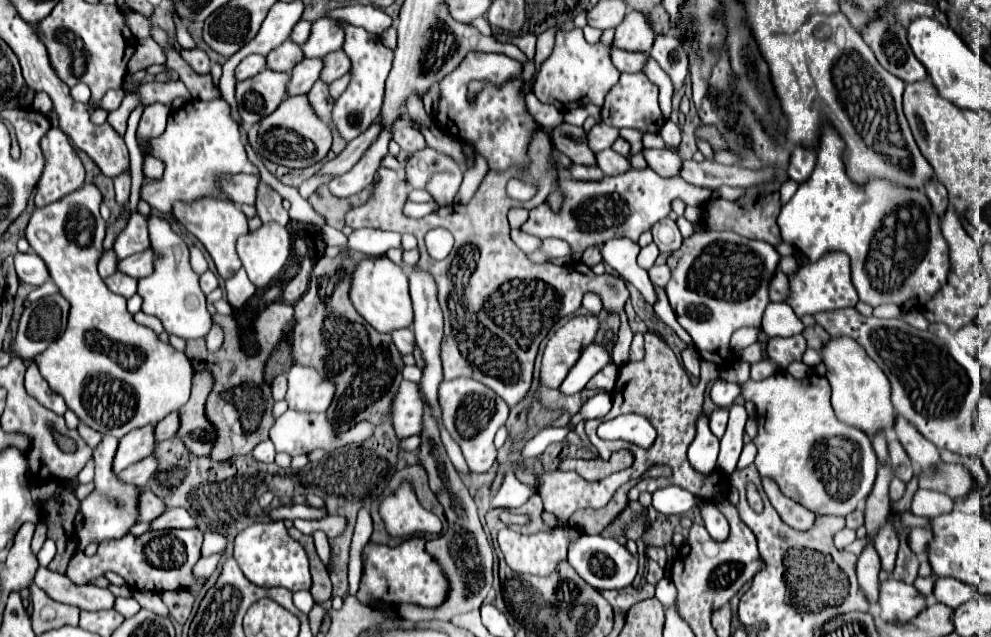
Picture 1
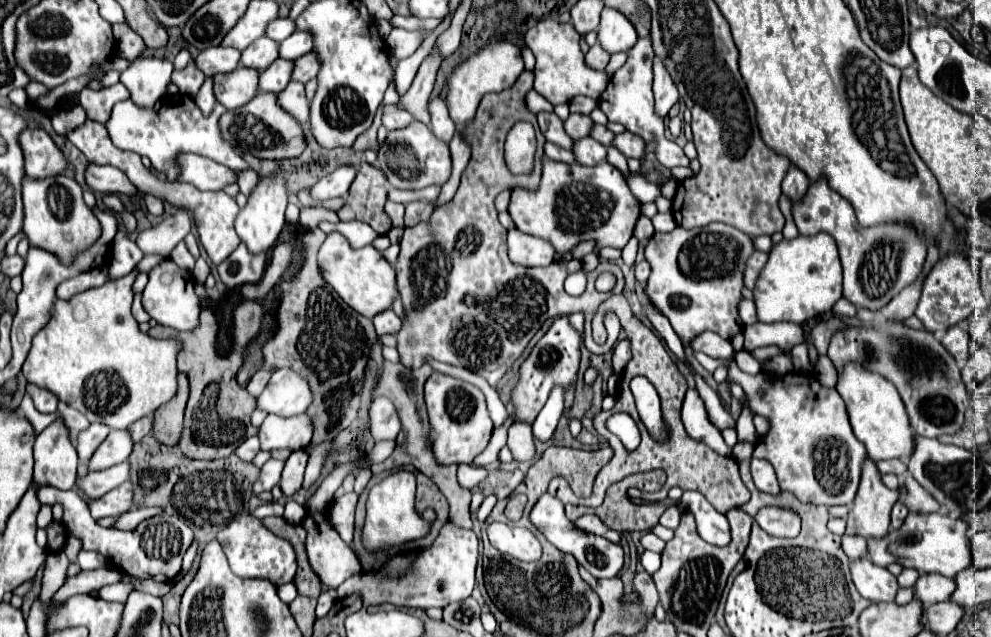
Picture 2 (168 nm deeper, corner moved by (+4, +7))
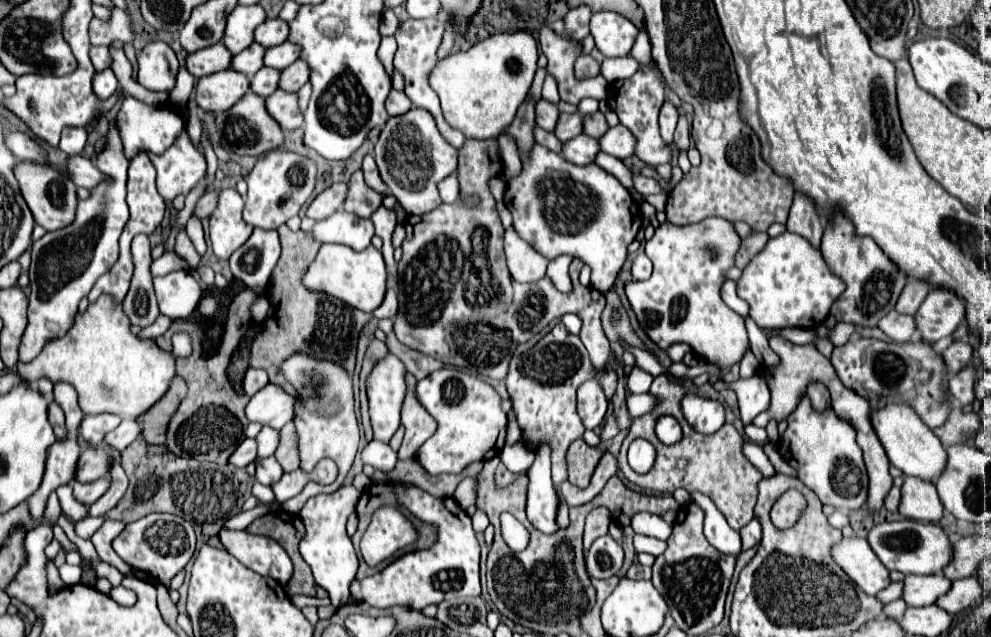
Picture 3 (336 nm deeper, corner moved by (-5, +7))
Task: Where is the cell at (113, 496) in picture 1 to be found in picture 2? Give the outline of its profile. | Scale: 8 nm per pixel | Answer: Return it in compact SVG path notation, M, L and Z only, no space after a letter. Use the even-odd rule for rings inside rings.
M92 423L86 431L78 433L78 459L80 461L90 461L92 459L92 453L96 451L96 447L108 437L110 429L108 425L100 425L100 423Z

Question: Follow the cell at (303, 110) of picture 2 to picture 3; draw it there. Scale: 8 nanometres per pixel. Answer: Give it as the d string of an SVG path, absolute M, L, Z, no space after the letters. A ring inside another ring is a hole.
M277 89L265 99L265 107L267 107L267 113L285 131L291 131L303 125L303 115L299 113L299 107L297 107L297 93L281 93L281 89Z

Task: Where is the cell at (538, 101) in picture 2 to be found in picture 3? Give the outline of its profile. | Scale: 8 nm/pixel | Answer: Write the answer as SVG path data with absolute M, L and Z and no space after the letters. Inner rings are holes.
M547 75L545 77L545 83L543 83L543 93L541 93L547 101L553 101L553 103L557 103L559 101L559 93L557 93L557 83L555 83L555 79L551 77L551 75Z

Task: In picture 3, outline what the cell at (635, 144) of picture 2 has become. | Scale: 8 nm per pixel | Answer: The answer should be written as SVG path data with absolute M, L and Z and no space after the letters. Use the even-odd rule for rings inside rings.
M623 125L609 127L603 137L599 137L599 149L613 157L625 159L633 155L633 135Z

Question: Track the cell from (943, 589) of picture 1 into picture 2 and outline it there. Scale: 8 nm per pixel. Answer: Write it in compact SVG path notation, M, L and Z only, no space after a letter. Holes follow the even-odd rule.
M924 573L914 585L916 599L920 599L924 605L946 601L952 597L954 591L956 591L956 581L948 577L940 577L938 573Z

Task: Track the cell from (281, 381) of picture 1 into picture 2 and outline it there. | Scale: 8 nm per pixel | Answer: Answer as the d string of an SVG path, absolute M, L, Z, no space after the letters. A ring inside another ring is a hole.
M260 369L260 371L256 371L254 373L254 377L250 379L250 383L248 383L248 391L254 395L254 397L258 397L264 389L266 389L266 385L268 385L268 381L270 381L270 371L266 371L266 369Z

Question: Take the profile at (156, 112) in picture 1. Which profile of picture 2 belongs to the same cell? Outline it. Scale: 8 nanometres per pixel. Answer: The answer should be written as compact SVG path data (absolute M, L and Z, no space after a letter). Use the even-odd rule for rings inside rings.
M138 57L126 71L122 71L120 81L128 87L132 95L130 99L138 107L150 109L162 95L166 95L166 85L170 83L172 71L174 65L166 59Z

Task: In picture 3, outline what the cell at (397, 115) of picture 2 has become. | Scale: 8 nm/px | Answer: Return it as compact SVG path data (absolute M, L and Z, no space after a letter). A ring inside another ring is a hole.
M391 89L391 91L389 91L389 95L387 95L387 99L385 99L385 109L387 109L389 115L407 113L411 107L413 107L413 105L411 105L409 97L405 97L403 91L399 91L399 89Z

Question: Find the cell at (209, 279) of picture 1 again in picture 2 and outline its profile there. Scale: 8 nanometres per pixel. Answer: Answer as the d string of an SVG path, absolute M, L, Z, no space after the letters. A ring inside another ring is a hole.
M200 257L200 259L196 261L196 267L194 267L194 271L192 271L192 275L194 275L196 283L204 285L204 281L206 281L208 273L210 273L210 267L208 267L208 263L206 263L206 261Z

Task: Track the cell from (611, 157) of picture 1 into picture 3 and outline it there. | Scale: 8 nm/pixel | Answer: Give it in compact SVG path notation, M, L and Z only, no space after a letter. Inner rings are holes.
M585 133L565 141L563 147L561 147L561 157L565 157L573 165L589 165L589 163L593 163L597 153L599 153L597 139L585 137Z

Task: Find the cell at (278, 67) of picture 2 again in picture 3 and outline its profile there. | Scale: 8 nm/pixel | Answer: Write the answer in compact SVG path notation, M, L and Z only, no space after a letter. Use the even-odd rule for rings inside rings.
M261 67L251 83L249 83L249 89L255 93L255 95L261 95L261 97L269 97L269 93L273 93L277 89L277 77L279 77L279 71L275 69L267 69L267 67Z

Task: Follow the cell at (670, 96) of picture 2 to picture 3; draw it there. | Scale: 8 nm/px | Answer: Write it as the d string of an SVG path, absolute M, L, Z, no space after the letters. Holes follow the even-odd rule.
M665 101L663 109L661 109L661 115L659 115L659 127L661 127L661 137L667 145L671 145L673 141L673 131L675 131L675 125L677 125L677 107L671 105L669 101Z

